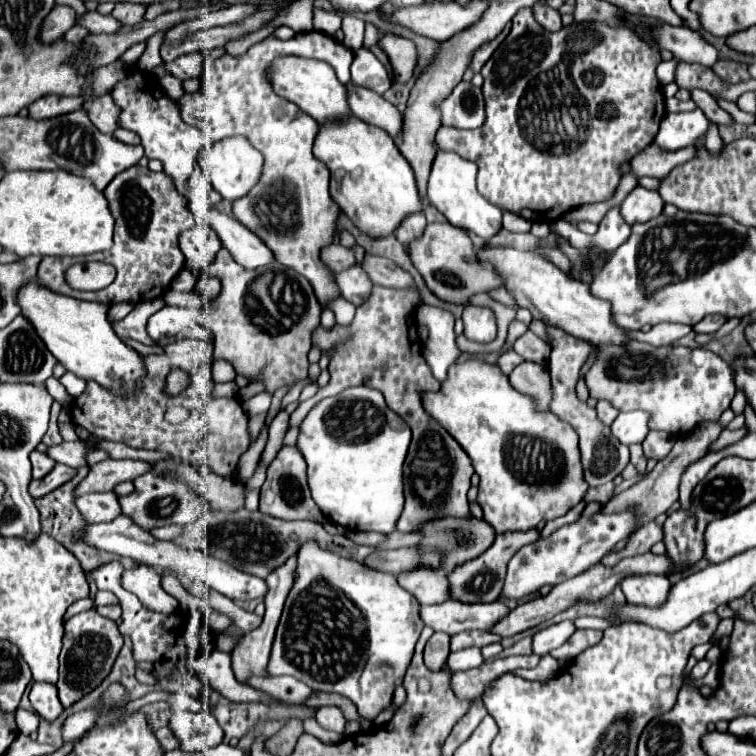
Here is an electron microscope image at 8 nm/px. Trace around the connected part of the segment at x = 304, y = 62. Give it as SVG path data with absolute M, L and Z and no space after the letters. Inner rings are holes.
M281 56L275 58L269 66L269 82L273 86L273 92L285 100L291 100L301 110L305 110L313 120L319 124L327 120L341 120L349 114L347 106L347 90L337 80L333 68L327 62L311 60L311 58L299 58L299 56Z

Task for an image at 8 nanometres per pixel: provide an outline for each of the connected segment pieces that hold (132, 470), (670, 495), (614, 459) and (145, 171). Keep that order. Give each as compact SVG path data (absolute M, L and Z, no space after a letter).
M103 460L93 464L89 476L79 484L77 496L87 492L111 492L119 482L133 482L135 478L151 472L153 466L141 460Z
M705 422L705 424L699 424L693 432L687 432L685 436L679 436L675 440L675 446L673 450L657 462L657 466L647 474L643 476L637 484L633 484L629 490L617 494L615 498L611 498L603 508L605 512L615 512L615 510L621 510L621 508L627 508L627 506L637 506L639 512L643 512L641 516L641 526L651 522L655 516L663 514L673 502L679 500L679 476L683 474L683 470L693 462L693 460L699 460L701 456L707 454L707 448L713 440L717 440L717 436L721 434L721 428L717 422Z
M547 328L549 342L551 342L551 360L549 360L549 374L553 384L553 402L551 412L559 416L559 420L573 426L573 430L579 434L579 450L581 450L581 464L583 464L583 480L589 486L599 486L605 482L611 482L615 476L619 476L619 442L611 438L609 426L601 424L597 420L595 408L589 408L585 402L581 402L575 394L575 384L579 380L579 370L583 362L587 360L591 348L585 340L575 338L561 328Z
M129 168L129 172L121 172L121 176L117 176L117 180L113 180L103 194L109 202L111 216L115 218L115 242L105 252L85 256L85 262L97 260L111 264L117 270L115 280L103 290L79 292L69 288L65 282L65 270L77 264L77 258L43 258L37 272L39 284L77 300L101 304L137 304L161 298L183 270L185 258L179 250L179 234L195 224L193 214L187 210L185 198L177 192L177 188L173 188L173 180L169 180L163 172L151 172L149 168Z

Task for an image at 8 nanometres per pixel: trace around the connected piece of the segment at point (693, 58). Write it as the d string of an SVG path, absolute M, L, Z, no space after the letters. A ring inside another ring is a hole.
M655 24L651 30L651 38L661 46L673 52L673 56L681 62L697 62L703 66L713 66L717 62L717 50L707 44L699 32L687 26L669 26Z

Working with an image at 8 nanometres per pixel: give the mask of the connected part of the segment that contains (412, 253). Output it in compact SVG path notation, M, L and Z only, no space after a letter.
M435 222L427 224L423 234L413 240L407 246L407 256L411 264L417 268L417 272L423 276L427 288L439 296L441 300L455 302L455 304L467 304L467 298L477 292L485 292L491 288L501 288L501 278L495 274L493 266L489 264L467 264L463 256L475 254L475 246L469 240L469 236L449 222Z

